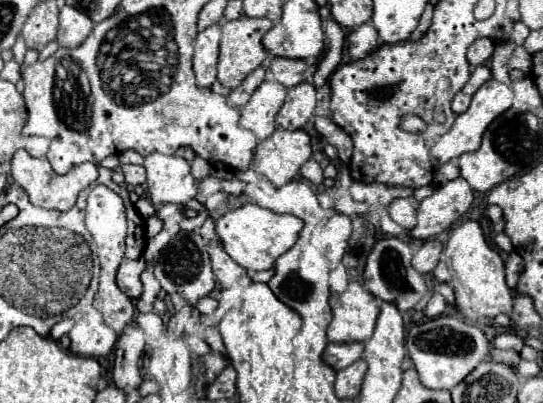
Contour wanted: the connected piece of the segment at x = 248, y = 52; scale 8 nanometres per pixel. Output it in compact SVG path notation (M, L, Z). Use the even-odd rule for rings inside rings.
M242 16L232 22L222 24L222 40L220 40L220 60L218 60L218 80L228 86L230 90L238 88L242 80L258 66L262 66L268 58L268 50L262 44L264 34L272 28L272 22L268 18L250 18Z

